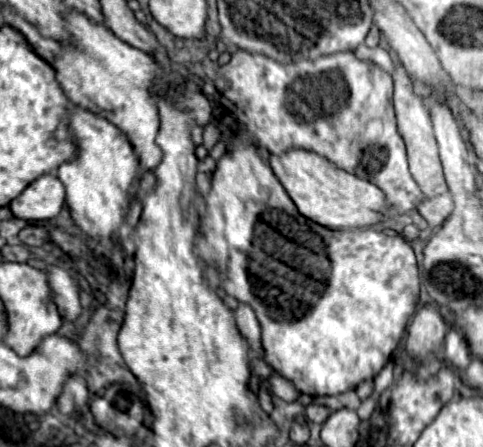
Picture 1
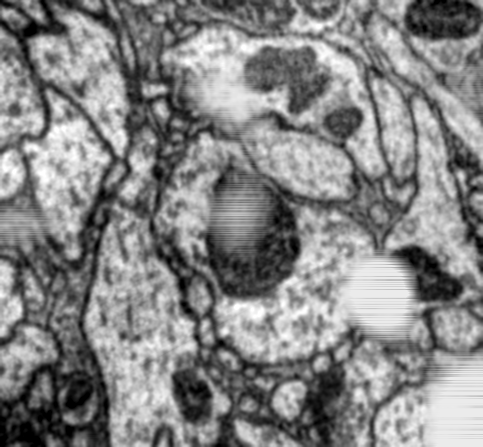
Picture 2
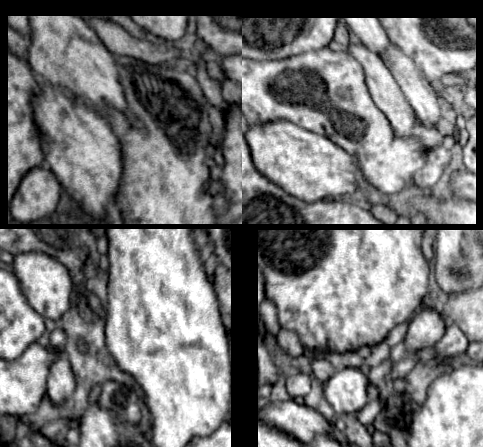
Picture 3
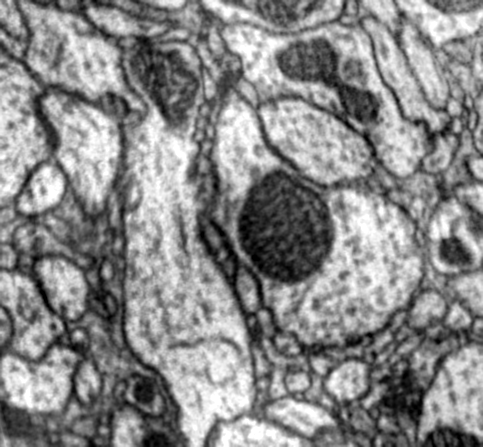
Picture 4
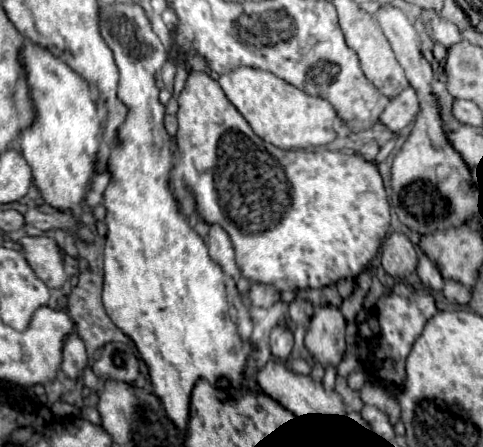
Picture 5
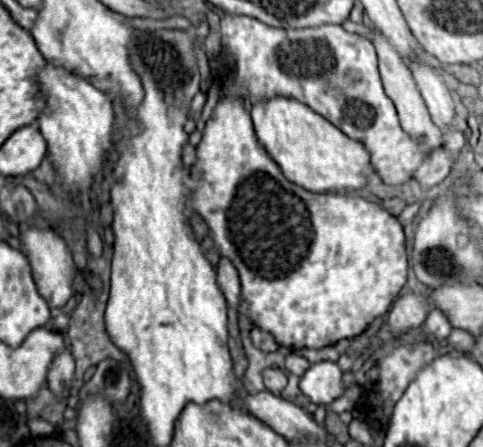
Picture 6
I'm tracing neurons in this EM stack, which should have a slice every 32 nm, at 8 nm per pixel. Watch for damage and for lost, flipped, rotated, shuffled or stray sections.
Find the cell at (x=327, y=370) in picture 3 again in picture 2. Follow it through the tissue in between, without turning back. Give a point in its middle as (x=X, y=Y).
(x=265, y=384)

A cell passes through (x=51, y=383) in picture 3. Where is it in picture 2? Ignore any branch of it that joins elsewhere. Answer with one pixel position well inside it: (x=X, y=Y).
(x=40, y=398)

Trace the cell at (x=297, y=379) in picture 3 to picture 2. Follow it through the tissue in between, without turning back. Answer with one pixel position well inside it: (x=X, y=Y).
(x=248, y=404)

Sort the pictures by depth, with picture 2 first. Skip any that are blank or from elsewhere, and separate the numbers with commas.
2, 1, 5, 6, 4, 3

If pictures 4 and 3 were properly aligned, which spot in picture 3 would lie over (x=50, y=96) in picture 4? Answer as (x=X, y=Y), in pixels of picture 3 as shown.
(x=48, y=99)

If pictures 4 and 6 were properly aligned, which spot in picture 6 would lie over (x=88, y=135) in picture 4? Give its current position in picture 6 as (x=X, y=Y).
(x=76, y=107)

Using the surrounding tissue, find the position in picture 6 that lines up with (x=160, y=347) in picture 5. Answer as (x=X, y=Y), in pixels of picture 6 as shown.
(x=154, y=366)

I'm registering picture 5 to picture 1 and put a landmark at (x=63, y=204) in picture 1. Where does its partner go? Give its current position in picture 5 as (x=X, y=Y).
(x=30, y=186)

